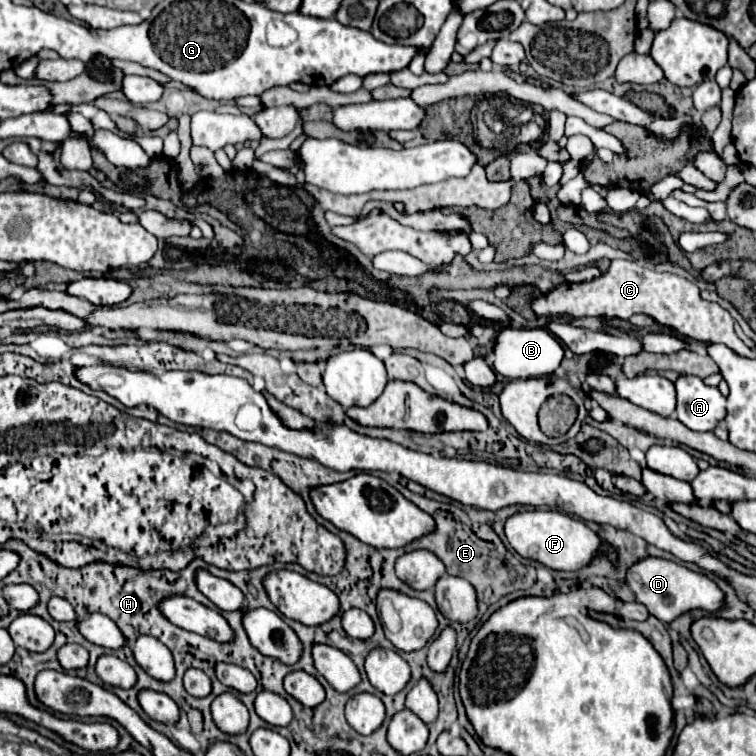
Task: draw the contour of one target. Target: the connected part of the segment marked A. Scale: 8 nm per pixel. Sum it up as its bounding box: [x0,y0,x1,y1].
[676,376,726,430]

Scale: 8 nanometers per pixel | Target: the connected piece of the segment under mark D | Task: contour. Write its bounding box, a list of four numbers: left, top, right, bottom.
[628,558,726,624]

